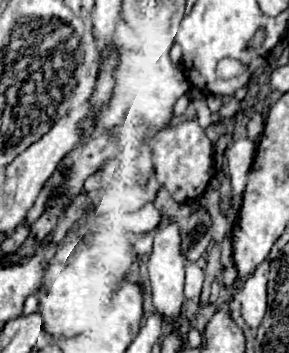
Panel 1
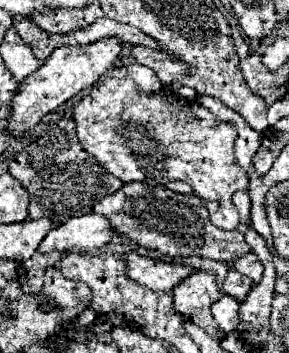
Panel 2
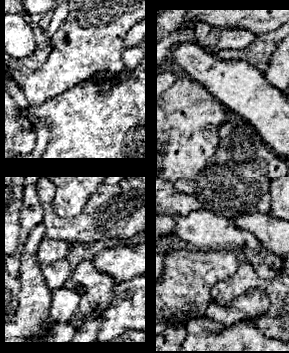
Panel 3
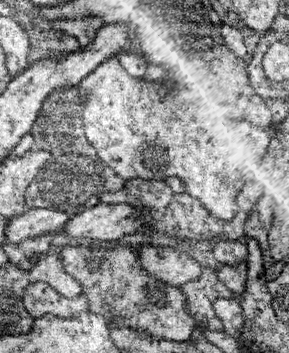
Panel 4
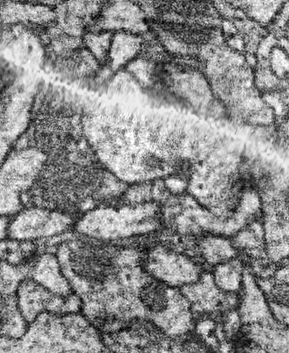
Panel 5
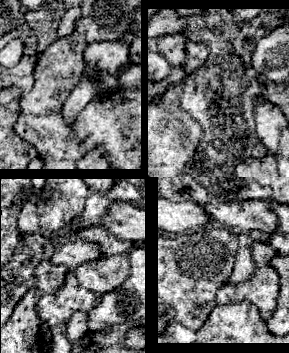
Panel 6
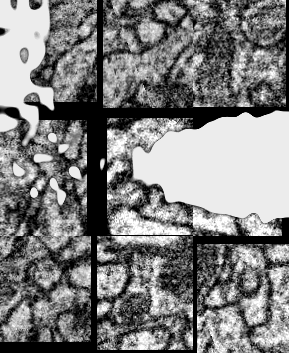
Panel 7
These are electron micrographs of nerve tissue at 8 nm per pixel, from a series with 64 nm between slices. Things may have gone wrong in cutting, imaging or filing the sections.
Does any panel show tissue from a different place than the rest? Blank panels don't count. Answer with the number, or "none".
1

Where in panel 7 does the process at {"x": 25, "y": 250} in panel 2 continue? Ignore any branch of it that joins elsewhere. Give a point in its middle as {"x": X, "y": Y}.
{"x": 196, "y": 216}

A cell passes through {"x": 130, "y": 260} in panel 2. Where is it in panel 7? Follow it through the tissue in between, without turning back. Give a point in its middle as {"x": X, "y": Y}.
{"x": 103, "y": 282}

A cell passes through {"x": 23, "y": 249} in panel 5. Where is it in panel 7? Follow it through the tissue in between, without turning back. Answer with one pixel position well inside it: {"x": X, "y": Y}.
{"x": 280, "y": 252}

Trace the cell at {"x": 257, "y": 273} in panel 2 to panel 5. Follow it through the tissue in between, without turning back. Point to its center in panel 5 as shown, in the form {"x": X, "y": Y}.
{"x": 217, "y": 251}

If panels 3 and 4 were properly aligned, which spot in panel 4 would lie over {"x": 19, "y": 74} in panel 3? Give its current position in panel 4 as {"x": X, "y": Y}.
{"x": 277, "y": 98}

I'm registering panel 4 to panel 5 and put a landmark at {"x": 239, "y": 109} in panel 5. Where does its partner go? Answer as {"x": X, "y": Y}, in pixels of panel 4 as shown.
{"x": 232, "y": 112}

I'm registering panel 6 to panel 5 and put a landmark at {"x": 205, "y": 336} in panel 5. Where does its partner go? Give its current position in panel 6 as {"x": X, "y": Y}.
{"x": 76, "y": 341}

